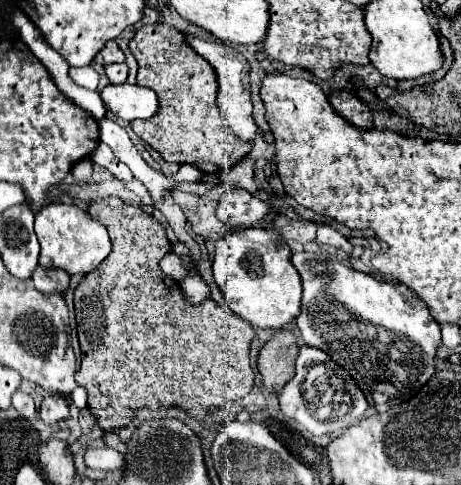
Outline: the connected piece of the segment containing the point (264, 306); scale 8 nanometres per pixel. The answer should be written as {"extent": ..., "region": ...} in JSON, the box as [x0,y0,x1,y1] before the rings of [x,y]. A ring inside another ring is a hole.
{"extent":[212,227,302,329],"region":[[[258,227],[242,229],[216,241],[216,255],[212,261],[214,280],[238,317],[250,321],[258,329],[282,329],[300,315],[302,283],[298,271],[290,263],[290,253],[290,247],[278,233]]]}

